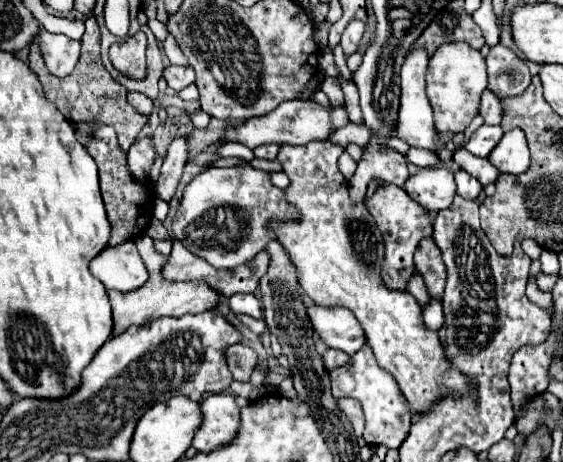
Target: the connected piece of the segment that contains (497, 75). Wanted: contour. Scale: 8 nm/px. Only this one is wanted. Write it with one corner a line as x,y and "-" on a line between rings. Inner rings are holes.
497,44
489,50
487,70
489,90
495,92
499,98
517,96
519,92
525,92
531,82
531,74
525,60
503,44

